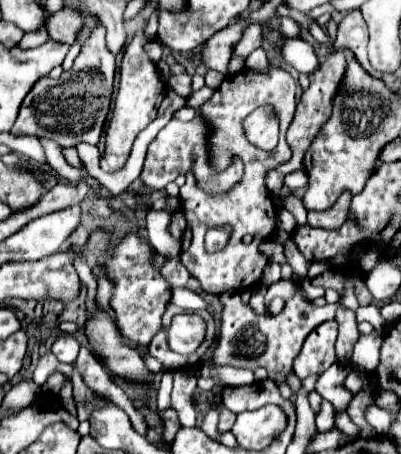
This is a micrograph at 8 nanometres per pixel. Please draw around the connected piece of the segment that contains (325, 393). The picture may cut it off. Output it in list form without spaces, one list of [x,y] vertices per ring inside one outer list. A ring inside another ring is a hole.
[[[336,362],[326,372],[322,372],[316,380],[316,392],[334,406],[336,414],[346,412],[352,400],[352,394],[344,388],[344,378],[348,372],[350,372],[350,366]]]

